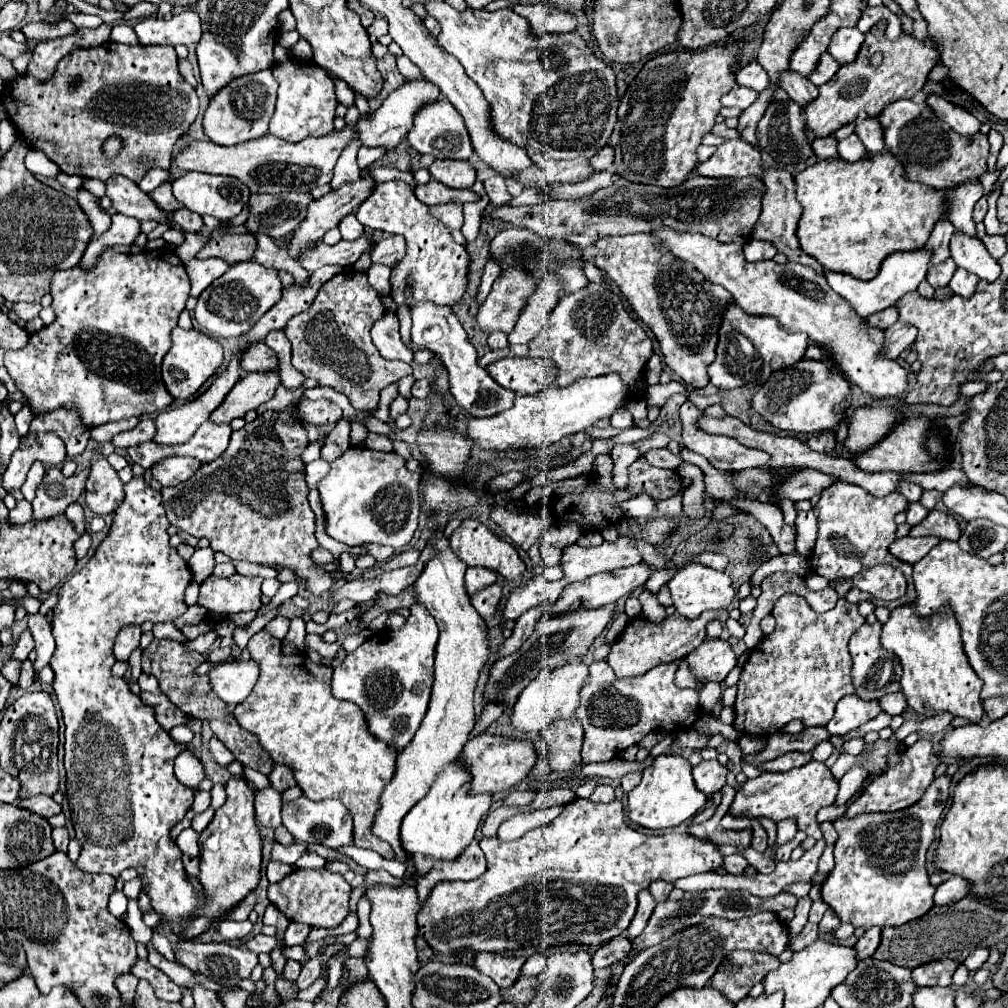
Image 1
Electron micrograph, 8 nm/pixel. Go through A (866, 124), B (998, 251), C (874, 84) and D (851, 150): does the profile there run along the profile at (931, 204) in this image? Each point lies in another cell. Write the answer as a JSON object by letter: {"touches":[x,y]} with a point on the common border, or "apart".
{"A":{"touches":[877,152]},"B":"apart","C":"apart","D":{"touches":[854,161]}}

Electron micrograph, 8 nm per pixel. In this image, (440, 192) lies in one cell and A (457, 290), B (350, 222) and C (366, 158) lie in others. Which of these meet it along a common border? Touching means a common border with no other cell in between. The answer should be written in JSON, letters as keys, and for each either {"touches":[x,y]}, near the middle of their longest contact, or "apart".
{"A":{"touches":[418,199]},"B":"apart","C":"apart"}

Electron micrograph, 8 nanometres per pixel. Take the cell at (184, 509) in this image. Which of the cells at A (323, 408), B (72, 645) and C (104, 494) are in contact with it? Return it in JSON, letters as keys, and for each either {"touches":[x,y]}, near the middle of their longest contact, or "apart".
{"A":{"touches":[297,417]},"B":{"touches":[164,509]},"C":"apart"}

